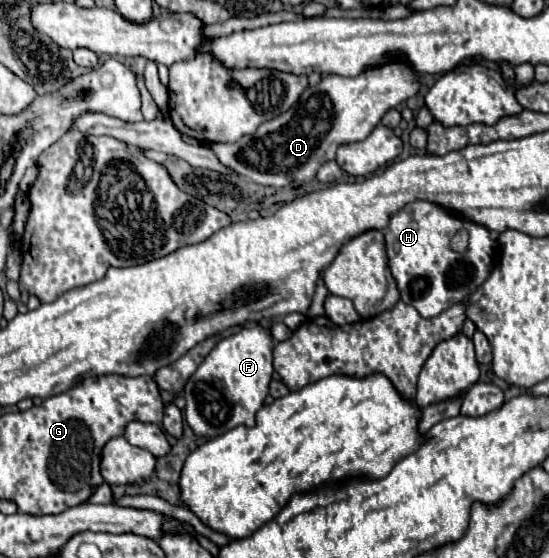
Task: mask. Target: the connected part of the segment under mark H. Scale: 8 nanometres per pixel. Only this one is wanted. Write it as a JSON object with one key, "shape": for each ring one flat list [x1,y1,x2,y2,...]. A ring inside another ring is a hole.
{"shape":[[416,200,394,214,384,230,384,236,388,266,398,286,400,300,414,306,422,318,434,318,446,308,466,302,468,296,474,294,494,270,496,242,490,238,490,230,428,200],[460,230,468,232,468,250,464,252,456,252,450,246,452,238],[414,280,424,280,428,290,416,292]]}

